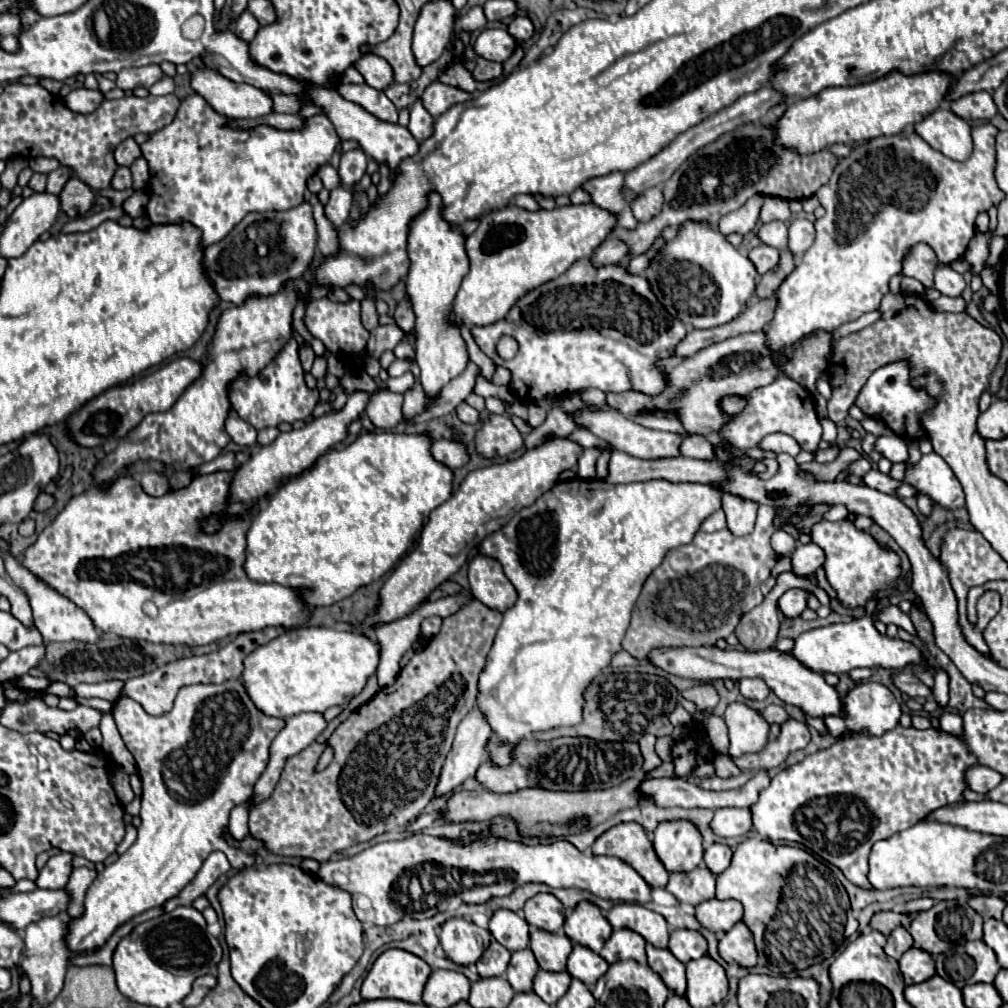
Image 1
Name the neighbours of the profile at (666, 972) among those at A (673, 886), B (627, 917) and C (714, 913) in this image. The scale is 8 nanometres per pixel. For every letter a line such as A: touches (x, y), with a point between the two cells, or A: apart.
A: apart
B: touches (656, 946)
C: apart

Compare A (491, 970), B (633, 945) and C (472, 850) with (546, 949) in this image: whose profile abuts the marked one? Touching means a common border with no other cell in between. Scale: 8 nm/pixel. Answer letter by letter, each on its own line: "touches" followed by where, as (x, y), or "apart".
A: apart
B: apart
C: apart

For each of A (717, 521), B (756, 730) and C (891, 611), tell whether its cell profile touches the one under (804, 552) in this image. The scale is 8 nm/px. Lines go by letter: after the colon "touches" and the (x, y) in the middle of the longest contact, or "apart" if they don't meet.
A: apart
B: apart
C: apart

